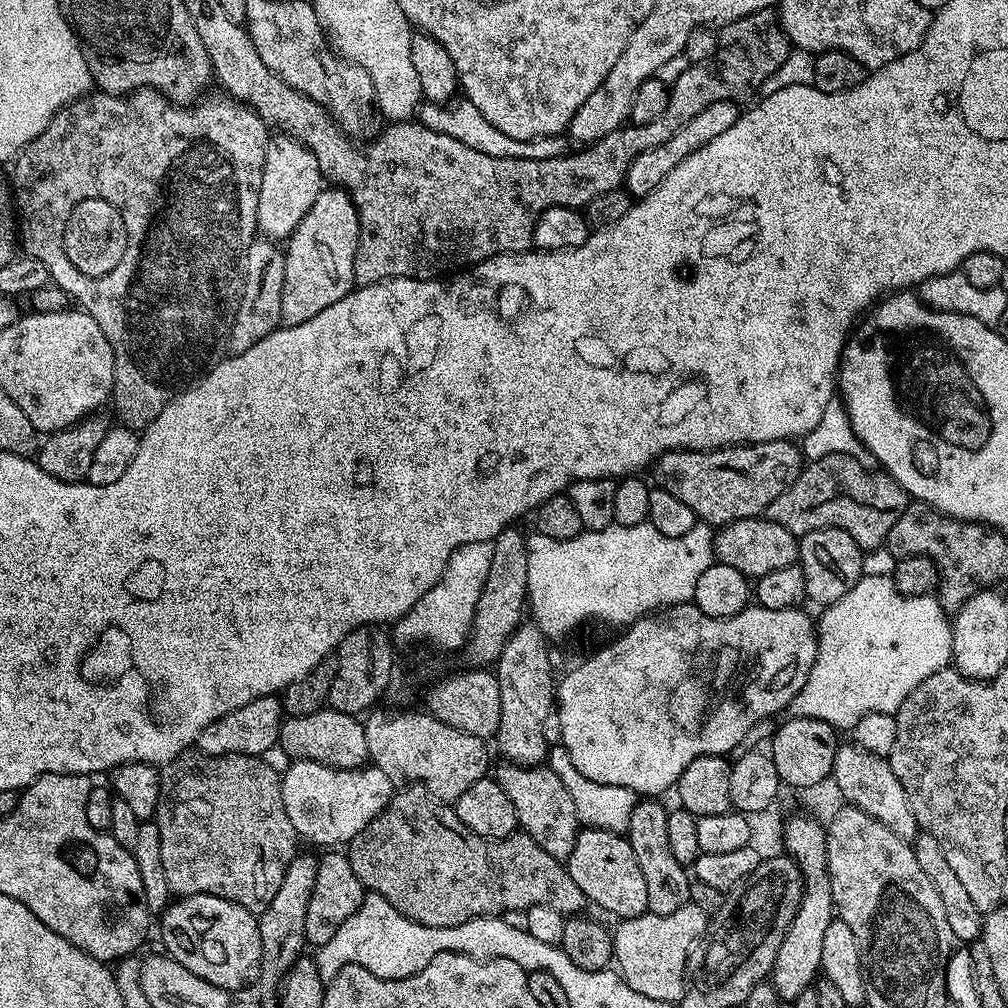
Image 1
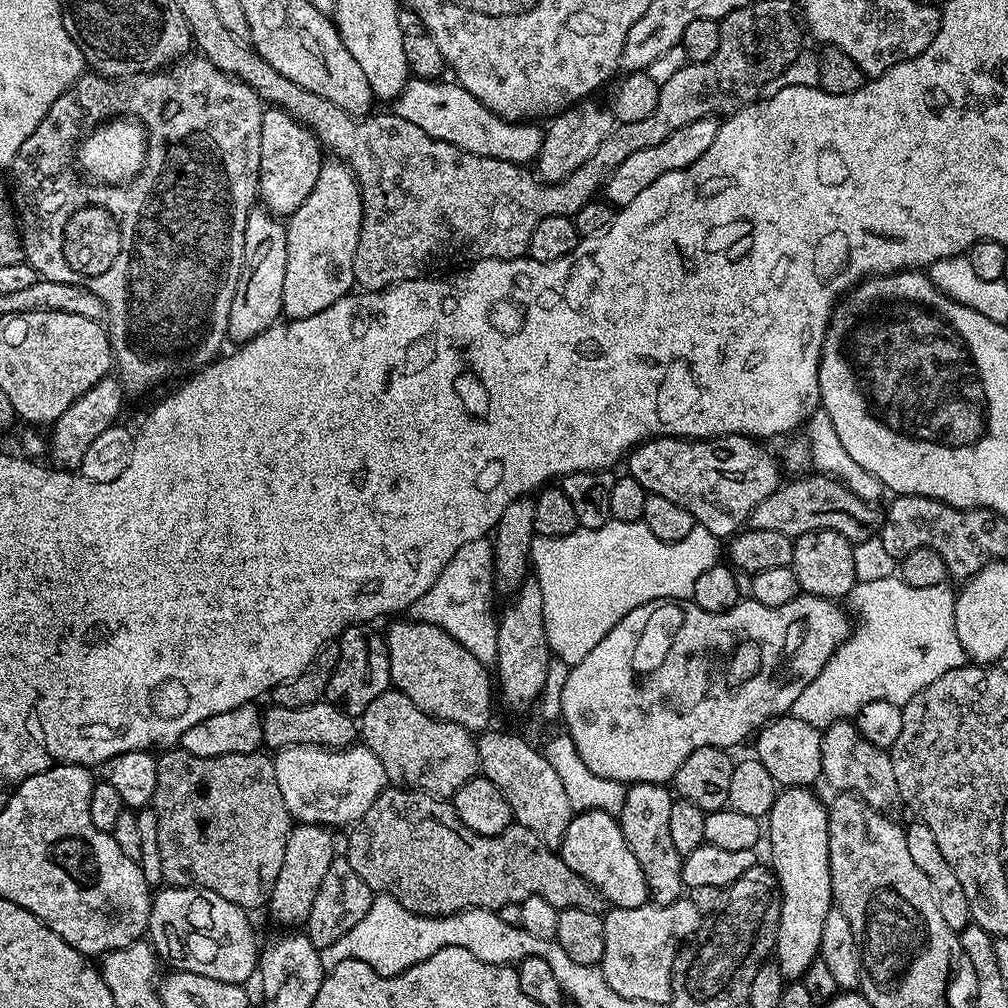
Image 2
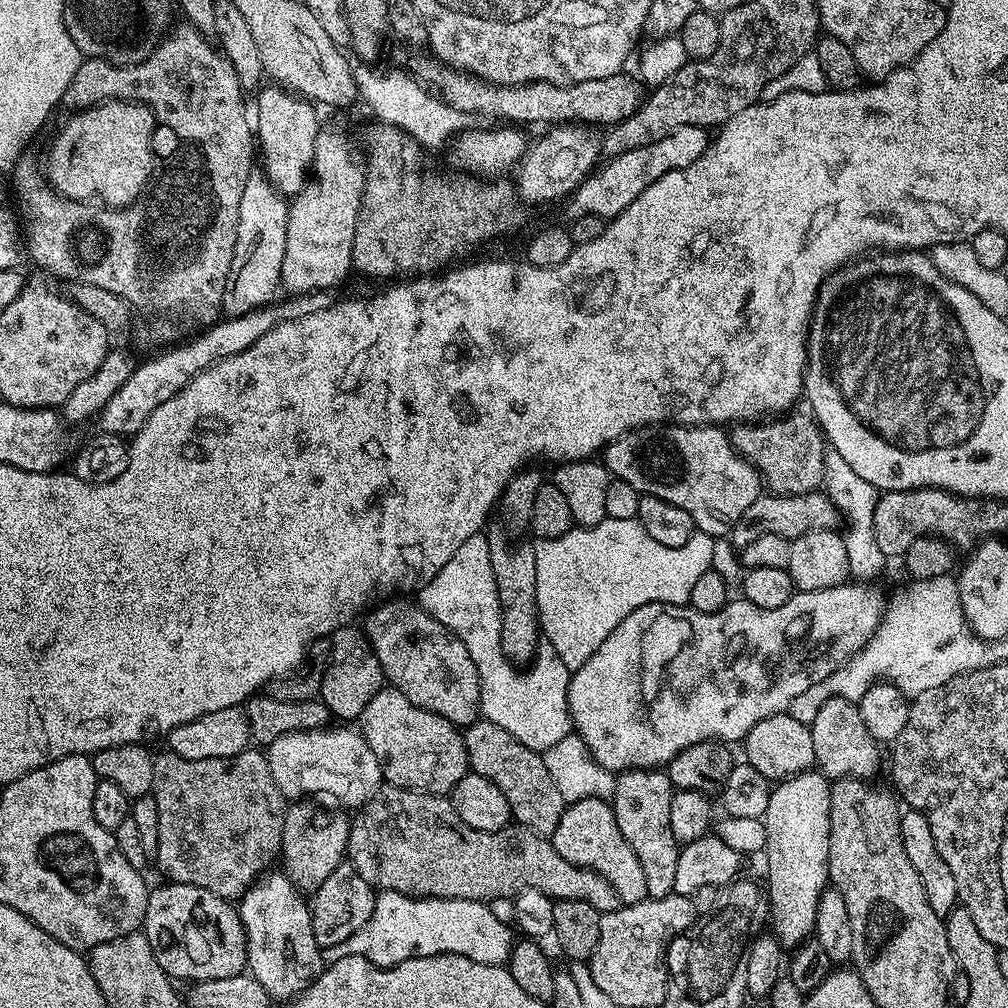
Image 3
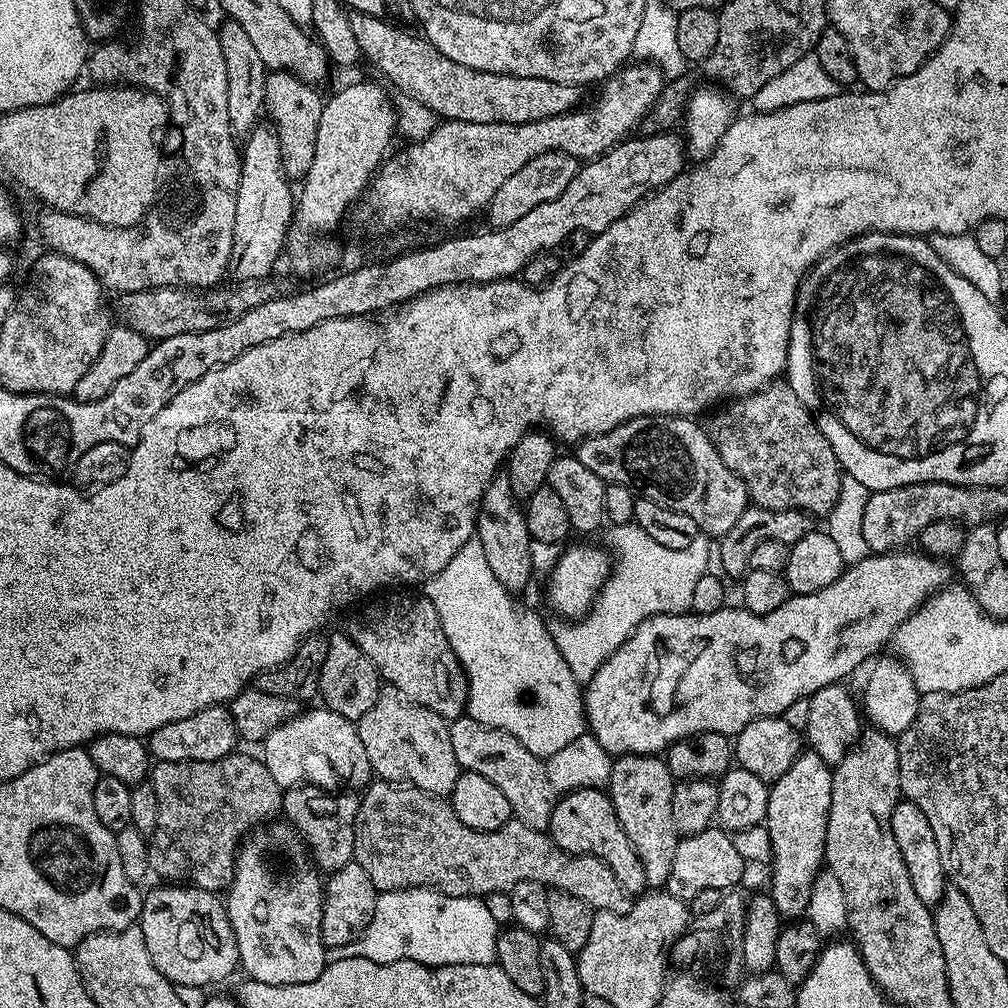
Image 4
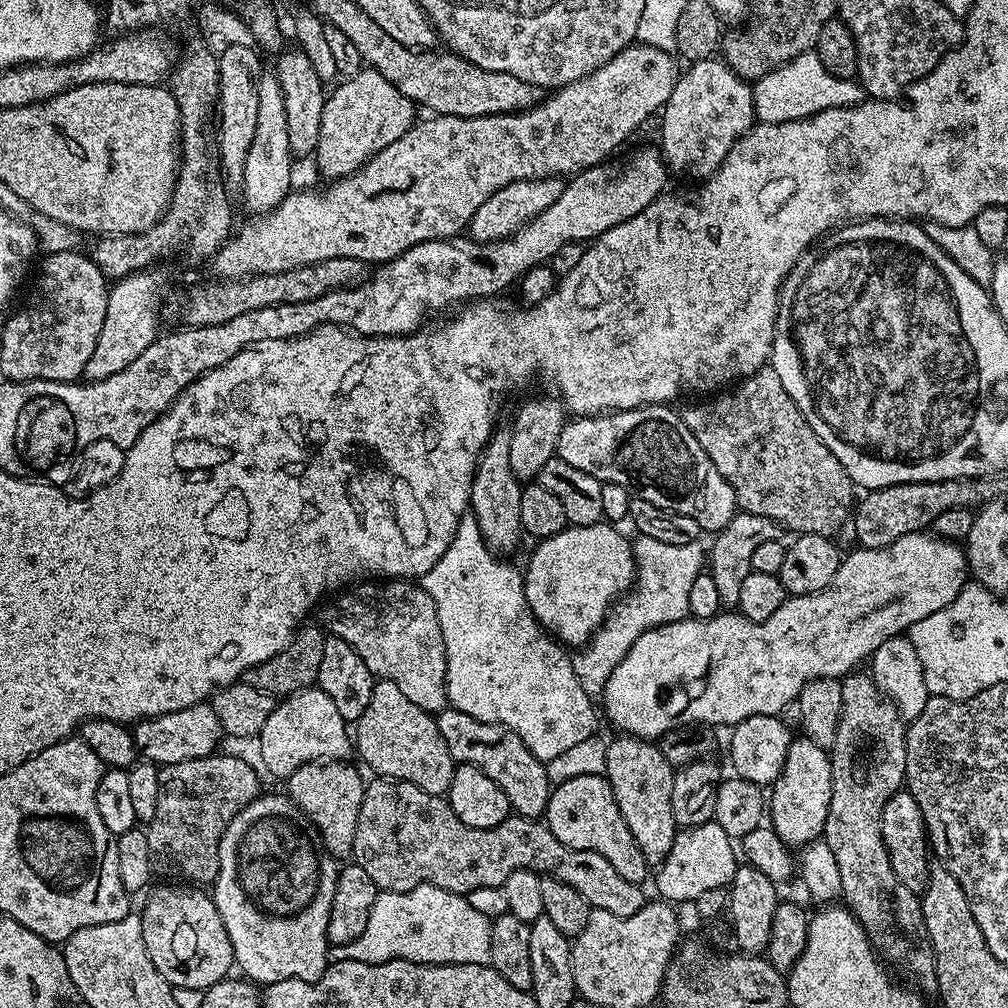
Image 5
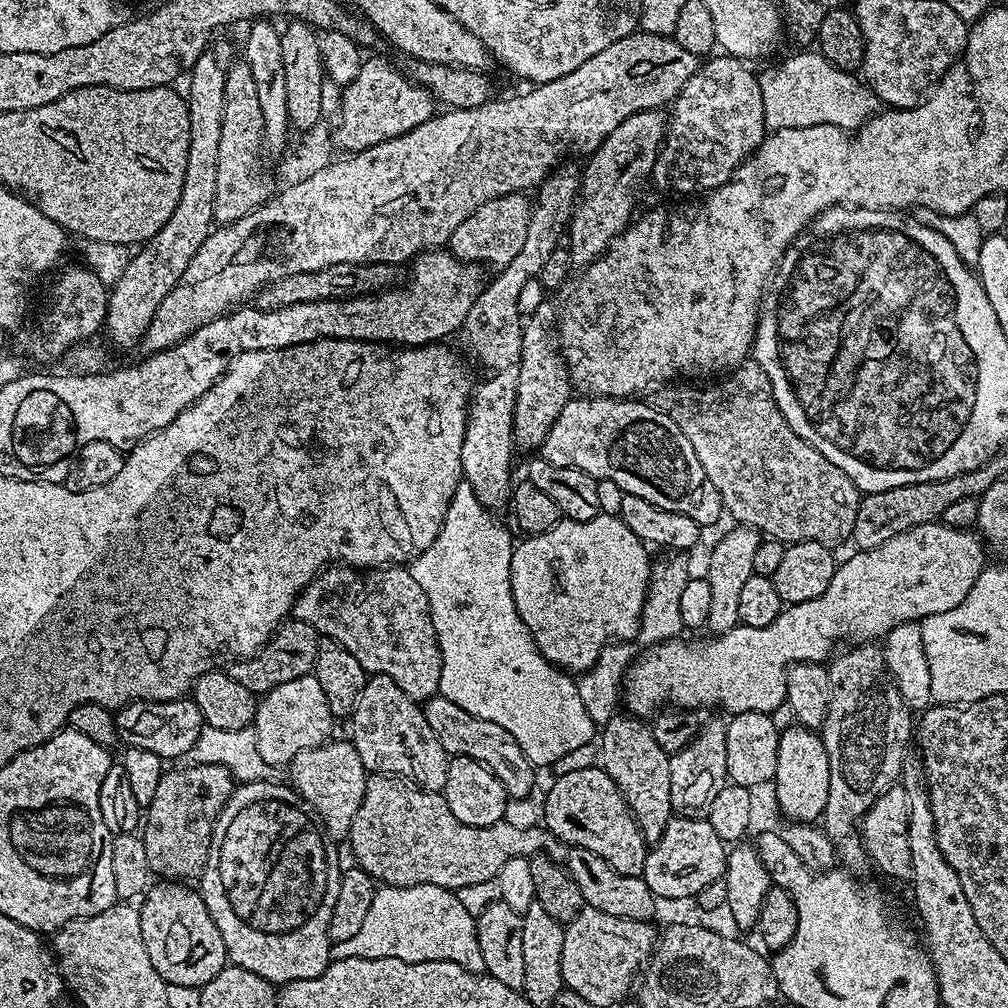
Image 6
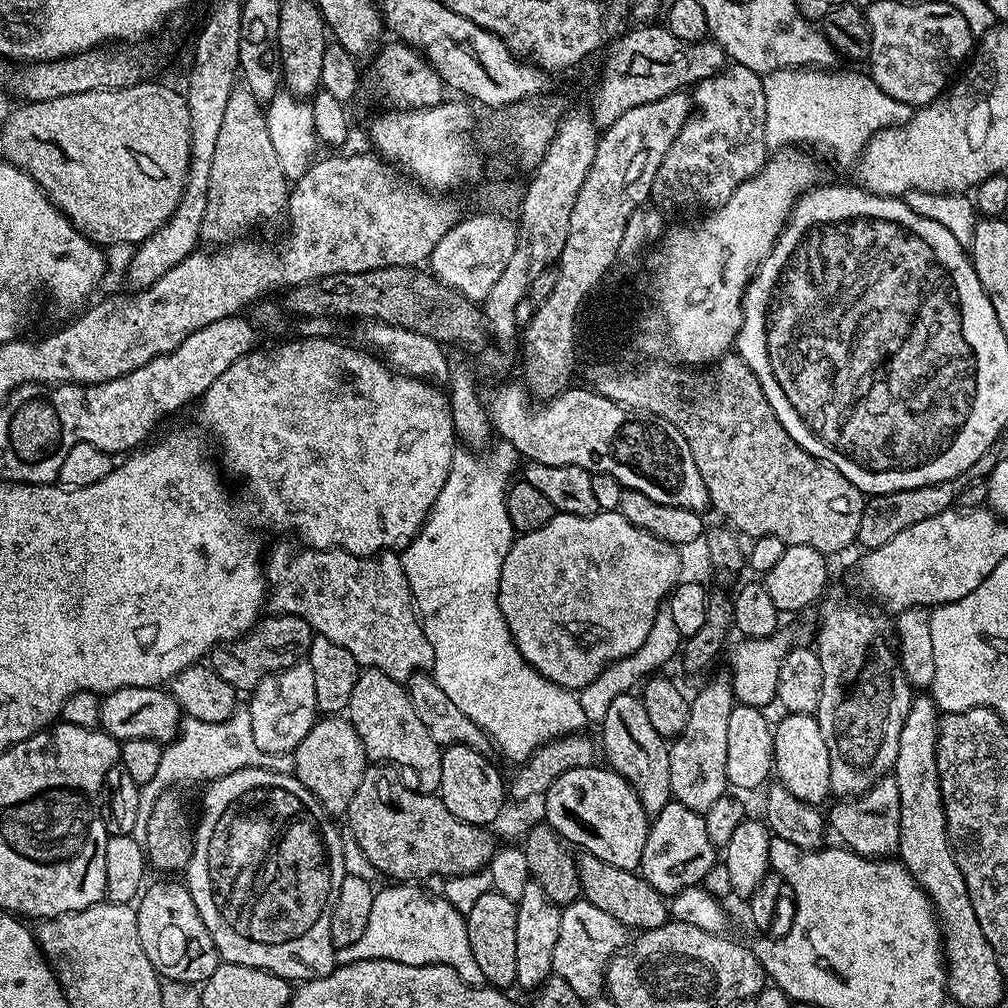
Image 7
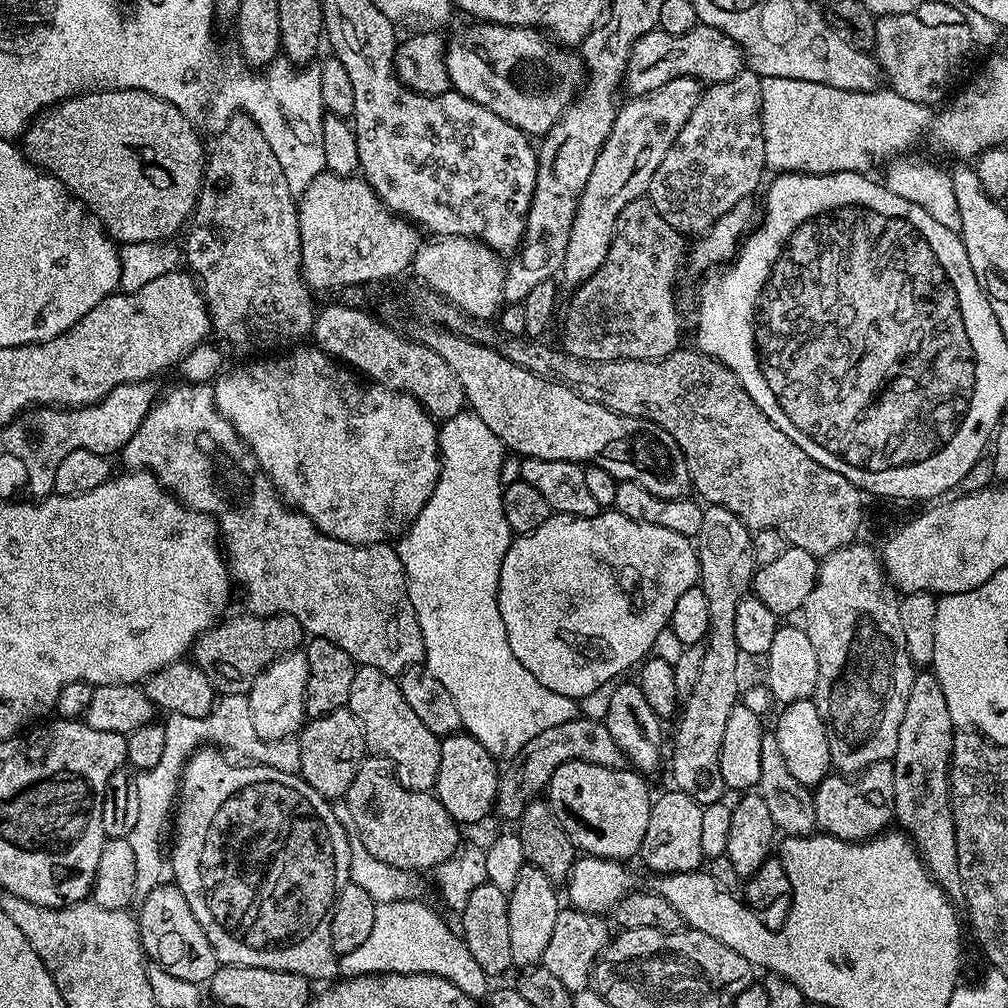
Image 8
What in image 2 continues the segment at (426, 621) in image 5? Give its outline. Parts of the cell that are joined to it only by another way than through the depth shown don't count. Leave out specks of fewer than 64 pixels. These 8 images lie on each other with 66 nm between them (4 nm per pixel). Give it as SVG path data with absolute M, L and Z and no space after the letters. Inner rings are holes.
M397 619L386 628L392 688L404 692L418 710L479 734L492 720L494 680L489 669L446 630L425 620Z

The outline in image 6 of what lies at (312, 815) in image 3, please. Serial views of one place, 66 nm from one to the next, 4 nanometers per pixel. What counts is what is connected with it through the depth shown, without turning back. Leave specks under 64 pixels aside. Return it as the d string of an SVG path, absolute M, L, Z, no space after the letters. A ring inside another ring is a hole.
M336 739L299 752L290 765L290 784L318 813L328 835L340 842L347 837L354 814L358 814L358 806L362 806L369 773L365 772L362 758L358 758L358 750L354 750L351 739Z

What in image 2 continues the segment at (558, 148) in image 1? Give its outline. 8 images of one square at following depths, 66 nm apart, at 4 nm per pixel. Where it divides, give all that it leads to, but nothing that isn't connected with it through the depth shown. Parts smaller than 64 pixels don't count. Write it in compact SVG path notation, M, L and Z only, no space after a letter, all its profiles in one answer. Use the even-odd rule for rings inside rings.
M412 78L394 102L396 115L413 122L432 138L450 142L479 157L498 158L511 164L525 165L539 156L544 132L537 123L515 124L492 114L468 90L455 81L434 78Z

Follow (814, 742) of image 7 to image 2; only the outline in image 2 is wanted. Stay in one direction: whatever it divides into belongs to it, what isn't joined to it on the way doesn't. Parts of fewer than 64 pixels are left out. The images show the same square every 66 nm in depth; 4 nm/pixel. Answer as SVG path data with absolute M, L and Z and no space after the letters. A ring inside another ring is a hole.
M808 786L777 791L776 801L766 817L766 844L768 840L768 848L772 851L770 868L775 872L776 884L780 888L780 921L776 927L774 962L788 982L803 978L808 967L818 959L822 942L822 922L826 922L826 914L834 907L830 878L828 810L825 801L820 801L812 791Z

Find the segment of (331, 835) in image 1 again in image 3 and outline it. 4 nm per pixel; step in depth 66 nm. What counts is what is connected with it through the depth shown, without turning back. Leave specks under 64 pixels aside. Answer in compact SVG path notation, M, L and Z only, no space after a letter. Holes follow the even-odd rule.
M332 727L315 728L309 732L287 732L273 744L267 745L270 772L281 794L289 801L329 796L333 805L344 810L356 810L382 787L384 771L378 758L374 758L374 750L370 750L355 727Z

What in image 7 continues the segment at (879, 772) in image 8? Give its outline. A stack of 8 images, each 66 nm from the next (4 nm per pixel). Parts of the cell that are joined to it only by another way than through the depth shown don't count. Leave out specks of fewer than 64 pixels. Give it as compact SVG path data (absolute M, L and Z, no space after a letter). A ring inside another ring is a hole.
M889 774L868 792L864 792L861 796L855 798L844 798L836 804L832 809L827 809L826 824L829 829L836 831L836 836L841 845L857 852L859 856L867 856L869 858L892 858L899 853L900 850L900 798L898 796L898 782L895 775Z

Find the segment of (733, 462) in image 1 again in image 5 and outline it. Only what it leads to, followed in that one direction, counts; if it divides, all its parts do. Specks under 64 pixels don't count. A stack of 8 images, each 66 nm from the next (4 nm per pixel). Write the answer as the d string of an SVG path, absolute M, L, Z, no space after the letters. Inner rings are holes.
M647 404L645 408L569 419L558 438L556 455L605 484L622 486L633 497L654 502L654 506L674 514L686 514L705 533L715 534L736 517L736 495L706 450L698 446L698 438L690 434L683 415L670 409Z

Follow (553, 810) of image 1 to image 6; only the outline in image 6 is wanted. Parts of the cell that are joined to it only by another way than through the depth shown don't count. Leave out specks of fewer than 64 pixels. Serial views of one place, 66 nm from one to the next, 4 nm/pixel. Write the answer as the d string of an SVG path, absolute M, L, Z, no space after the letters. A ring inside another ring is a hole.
M437 694L429 700L423 701L424 717L430 722L430 730L434 730L434 738L442 742L442 750L448 752L449 757L465 756L474 758L474 762L482 762L502 782L502 786L513 801L520 800L532 792L536 784L537 769L528 760L523 748L514 740L514 734L504 730L495 722L479 720L461 706L456 706L449 698Z

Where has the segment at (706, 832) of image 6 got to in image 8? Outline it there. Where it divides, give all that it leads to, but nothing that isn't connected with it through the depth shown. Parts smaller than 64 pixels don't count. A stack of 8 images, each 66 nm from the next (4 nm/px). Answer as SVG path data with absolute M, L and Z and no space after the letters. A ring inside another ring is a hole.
M669 790L661 796L657 795L652 802L650 810L650 826L646 826L646 838L642 838L642 846L638 853L639 859L644 859L644 864L655 874L678 874L679 872L695 872L705 863L705 856L702 854L700 839L702 838L702 814L703 807L694 798L690 798L685 792Z

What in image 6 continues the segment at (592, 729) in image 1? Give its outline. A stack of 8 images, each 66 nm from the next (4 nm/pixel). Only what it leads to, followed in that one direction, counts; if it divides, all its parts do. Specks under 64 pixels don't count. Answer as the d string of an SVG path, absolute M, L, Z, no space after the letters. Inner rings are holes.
M943 522L914 526L882 542L882 546L853 551L853 556L845 564L844 561L837 563L834 578L830 578L830 586L826 586L826 594L818 594L818 598L810 598L810 602L787 605L774 622L761 628L737 626L726 634L708 634L704 644L680 644L681 637L675 636L666 638L662 644L647 645L640 660L634 661L632 668L624 670L623 707L625 704L631 715L641 718L655 717L658 710L665 707L664 700L672 700L671 707L676 710L729 708L732 714L771 714L788 699L788 669L792 665L824 664L833 655L832 647L839 640L872 642L887 636L894 626L919 622L926 616L954 610L954 606L970 594L978 574L984 571L984 552L986 545L975 531L951 528Z

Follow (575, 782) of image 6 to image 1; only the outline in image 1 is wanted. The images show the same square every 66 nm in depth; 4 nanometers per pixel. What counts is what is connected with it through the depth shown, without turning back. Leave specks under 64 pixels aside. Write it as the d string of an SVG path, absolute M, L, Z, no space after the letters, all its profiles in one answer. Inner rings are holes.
M581 827L566 867L570 878L574 878L578 885L578 890L586 894L589 905L597 904L602 911L616 916L617 921L638 918L648 911L646 881L638 866L638 858L634 858L634 850L627 835L607 832L601 828Z

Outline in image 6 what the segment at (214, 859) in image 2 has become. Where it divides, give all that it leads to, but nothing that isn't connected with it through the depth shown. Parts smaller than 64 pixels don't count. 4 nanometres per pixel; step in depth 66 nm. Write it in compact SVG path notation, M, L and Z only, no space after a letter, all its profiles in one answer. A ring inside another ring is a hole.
M189 763L189 768L172 766L165 771L158 782L158 791L154 793L154 802L146 805L142 816L142 835L146 846L146 862L157 877L168 882L188 882L199 877L208 862L208 851L212 849L212 827L216 817L224 808L224 803L232 796L234 777L229 769L222 765Z

